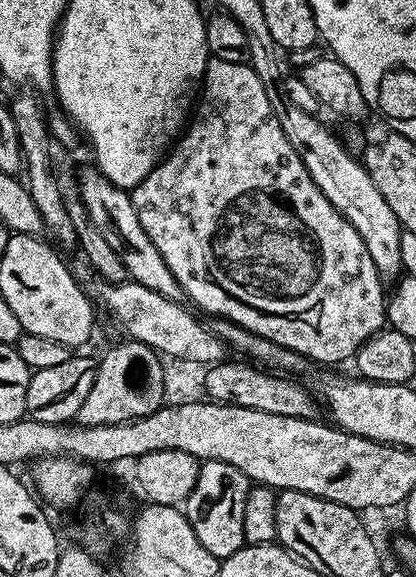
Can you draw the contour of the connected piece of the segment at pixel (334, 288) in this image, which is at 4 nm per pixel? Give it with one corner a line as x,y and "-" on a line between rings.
210,57
199,86
199,100
192,110
187,128
176,138
175,144
158,161
157,166
131,190
131,196
135,211
139,215
139,223
143,223
143,231
147,231
151,243
155,243
155,251
159,251
167,267
171,267
171,275
175,275
182,294
186,298
190,297
202,309
202,314
225,317
239,327
253,331
255,335
263,335
263,339
271,339
271,343
279,343
299,355
308,357
310,362
322,361
325,365
345,361
348,357
350,360
368,340
386,328
387,289
380,273
376,271
375,263
371,261
371,255
367,253
363,239
312,181
303,159
287,141
271,102
267,99
267,91
263,91
263,83
259,75
255,75
252,65
226,63
224,59

